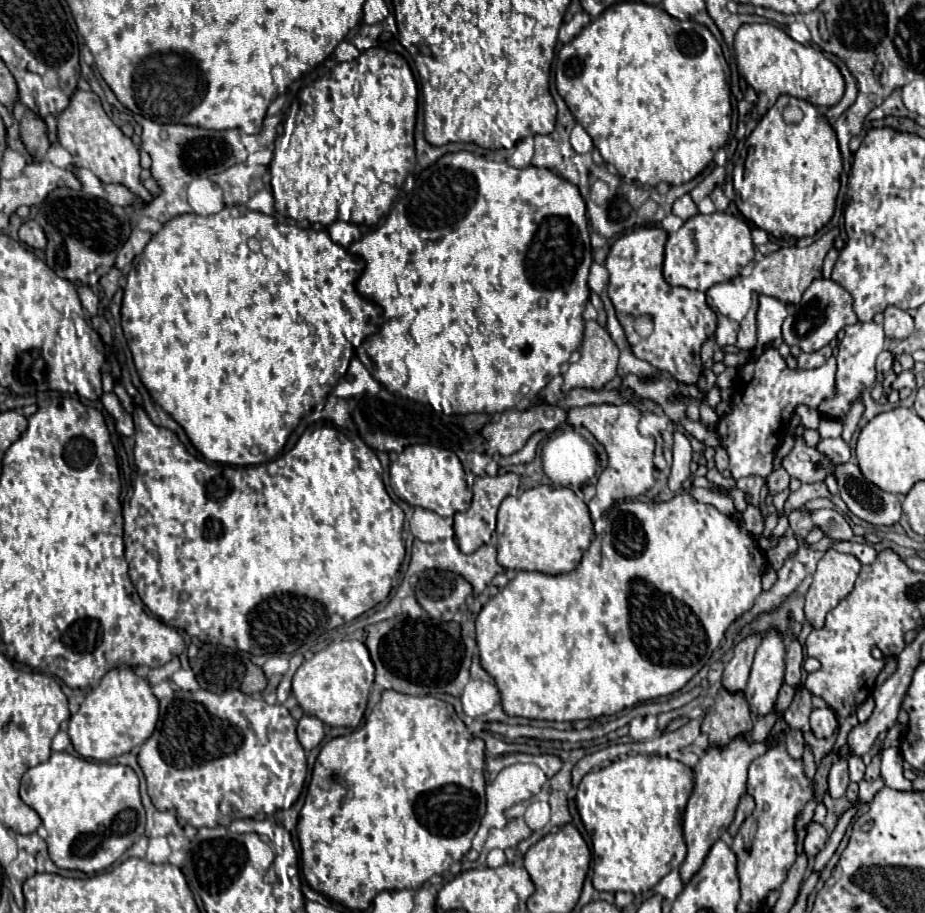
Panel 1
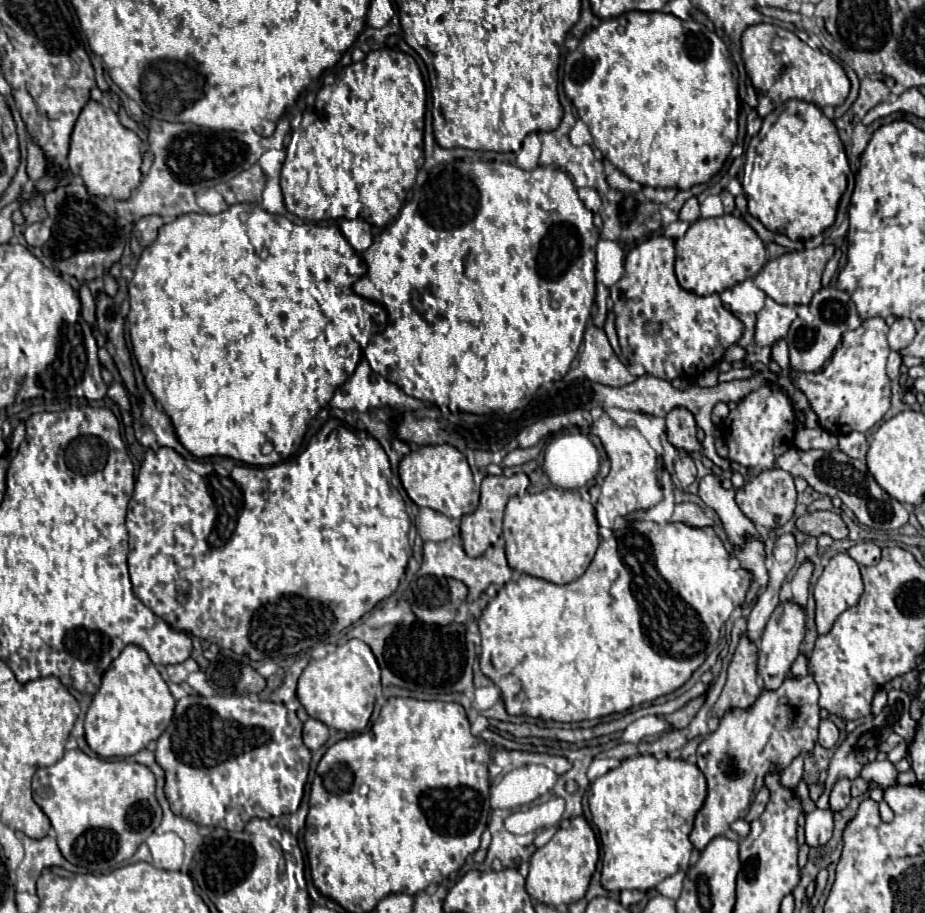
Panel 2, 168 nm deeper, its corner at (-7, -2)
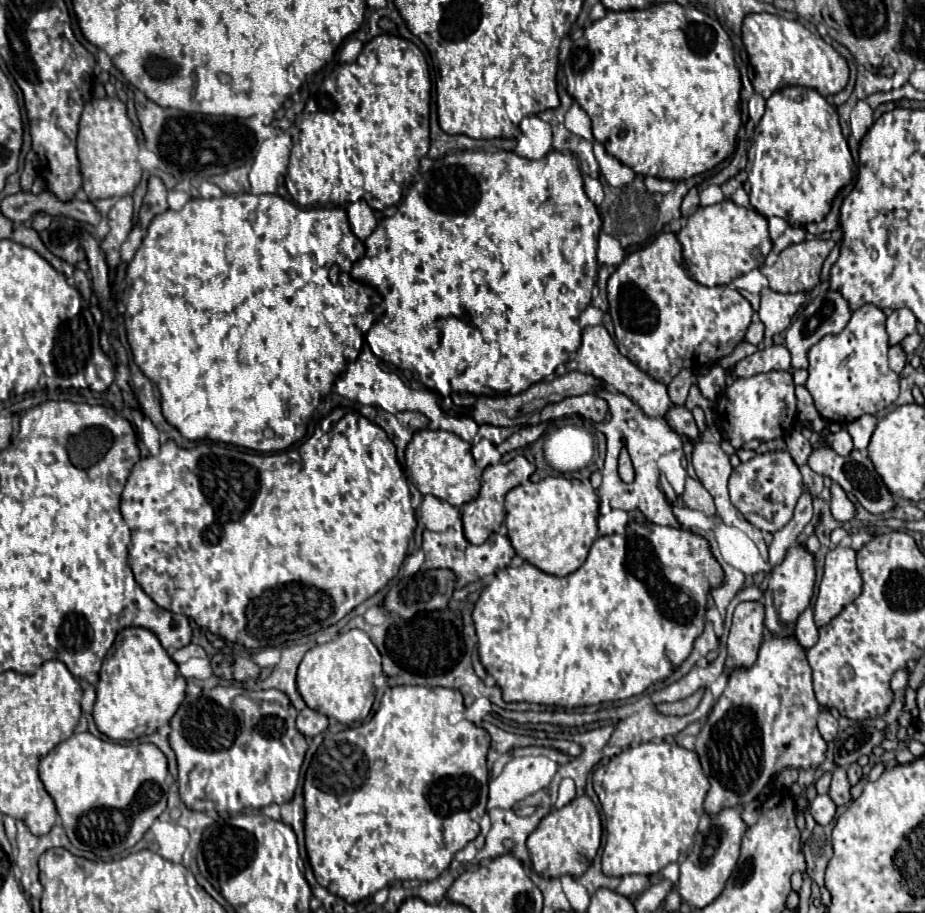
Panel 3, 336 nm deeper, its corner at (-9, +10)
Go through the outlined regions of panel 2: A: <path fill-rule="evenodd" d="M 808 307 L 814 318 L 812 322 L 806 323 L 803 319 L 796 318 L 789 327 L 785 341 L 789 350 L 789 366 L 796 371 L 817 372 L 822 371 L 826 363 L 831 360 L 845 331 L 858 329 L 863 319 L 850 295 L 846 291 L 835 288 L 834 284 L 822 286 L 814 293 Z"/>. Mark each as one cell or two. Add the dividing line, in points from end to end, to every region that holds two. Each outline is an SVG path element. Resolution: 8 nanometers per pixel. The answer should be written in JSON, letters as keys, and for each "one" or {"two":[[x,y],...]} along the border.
{"A":"one"}

